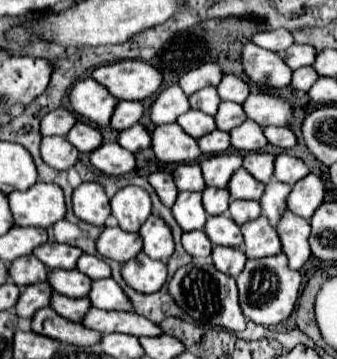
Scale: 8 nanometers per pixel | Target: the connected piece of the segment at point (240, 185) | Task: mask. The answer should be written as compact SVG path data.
M238 168L228 182L228 192L232 198L258 200L264 194L264 184L254 180L254 176L250 176L244 168Z

